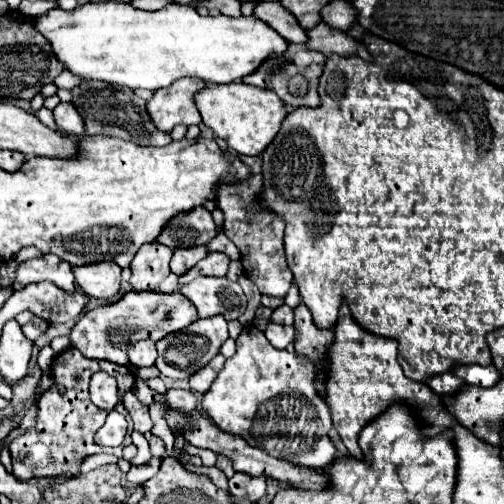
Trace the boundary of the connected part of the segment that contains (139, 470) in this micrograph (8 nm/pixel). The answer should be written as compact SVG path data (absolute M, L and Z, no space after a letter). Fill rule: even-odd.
M153 458L149 464L131 466L131 470L127 474L127 480L133 482L133 484L145 484L149 478L153 478L157 474L159 464L161 464L161 458Z

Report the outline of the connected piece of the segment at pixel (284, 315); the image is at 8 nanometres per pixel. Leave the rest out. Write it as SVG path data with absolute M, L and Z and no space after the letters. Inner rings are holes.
M283 304L283 306L279 306L277 310L273 310L271 320L273 320L273 322L277 322L277 324L293 326L293 310L291 310L287 304Z

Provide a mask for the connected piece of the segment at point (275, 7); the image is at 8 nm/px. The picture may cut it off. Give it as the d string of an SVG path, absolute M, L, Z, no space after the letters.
M257 2L253 8L253 16L269 24L289 42L305 42L307 34L295 20L291 12L287 12L279 2Z

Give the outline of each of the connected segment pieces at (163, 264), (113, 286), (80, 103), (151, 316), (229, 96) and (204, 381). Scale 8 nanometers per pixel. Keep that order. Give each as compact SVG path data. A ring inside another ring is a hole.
M151 242L139 248L131 262L131 286L133 290L157 290L157 286L169 276L169 260L173 250Z
M99 262L83 268L73 268L75 282L93 298L111 298L121 286L121 268L115 262Z
M83 80L79 86L71 90L71 94L73 94L73 106L77 108L77 112L85 122L87 136L105 134L121 140L131 140L139 146L167 146L171 142L169 134L153 128L145 110L145 100L135 96L131 88L111 88L105 82Z
M127 292L121 300L113 304L99 306L85 312L71 330L71 344L83 352L85 358L109 360L121 366L131 366L127 360L127 348L139 340L151 338L153 342L163 336L183 330L195 322L197 310L183 294L161 294L161 292Z
M243 82L205 86L195 94L195 104L203 124L211 128L217 138L223 138L231 150L247 156L261 154L271 144L283 118L287 116L287 106L279 100L279 96L275 96L275 92L247 86Z
M219 354L219 356L215 356L215 360L211 360L211 364L207 364L207 368L201 368L199 372L195 372L195 376L189 378L191 390L193 392L199 392L199 394L207 392L209 390L209 384L217 378L219 370L223 368L223 362L225 362L225 358Z

